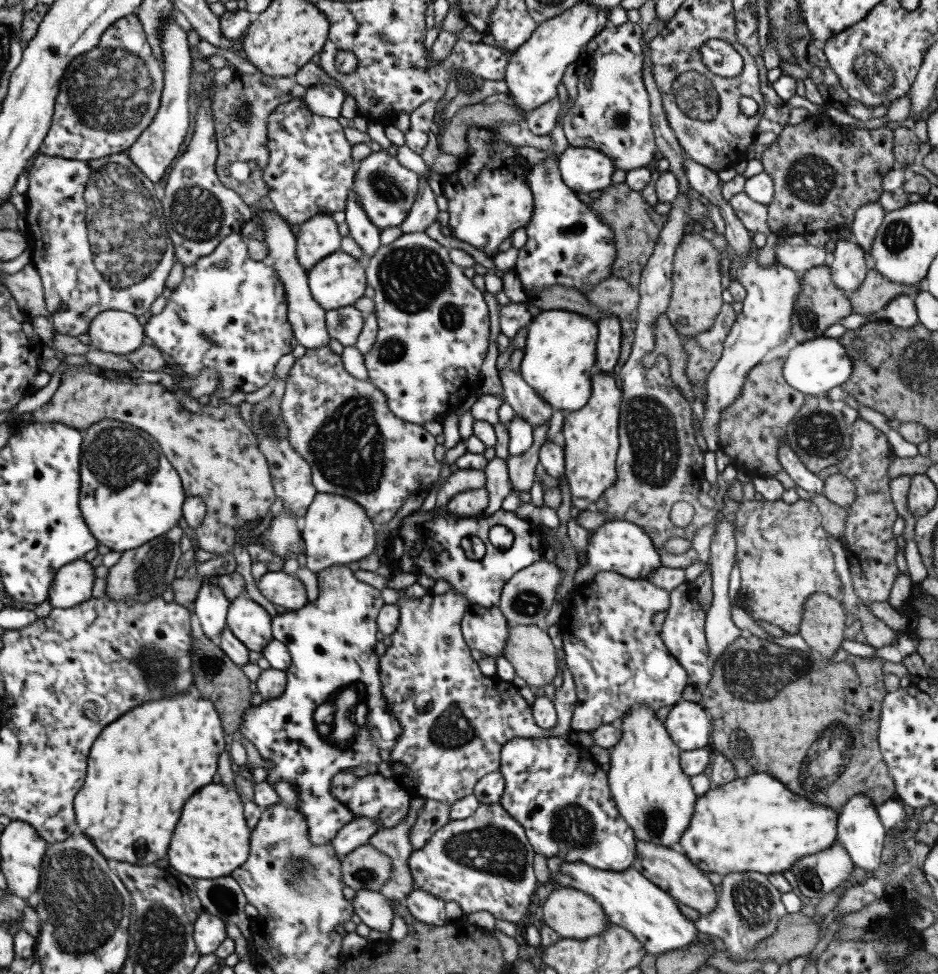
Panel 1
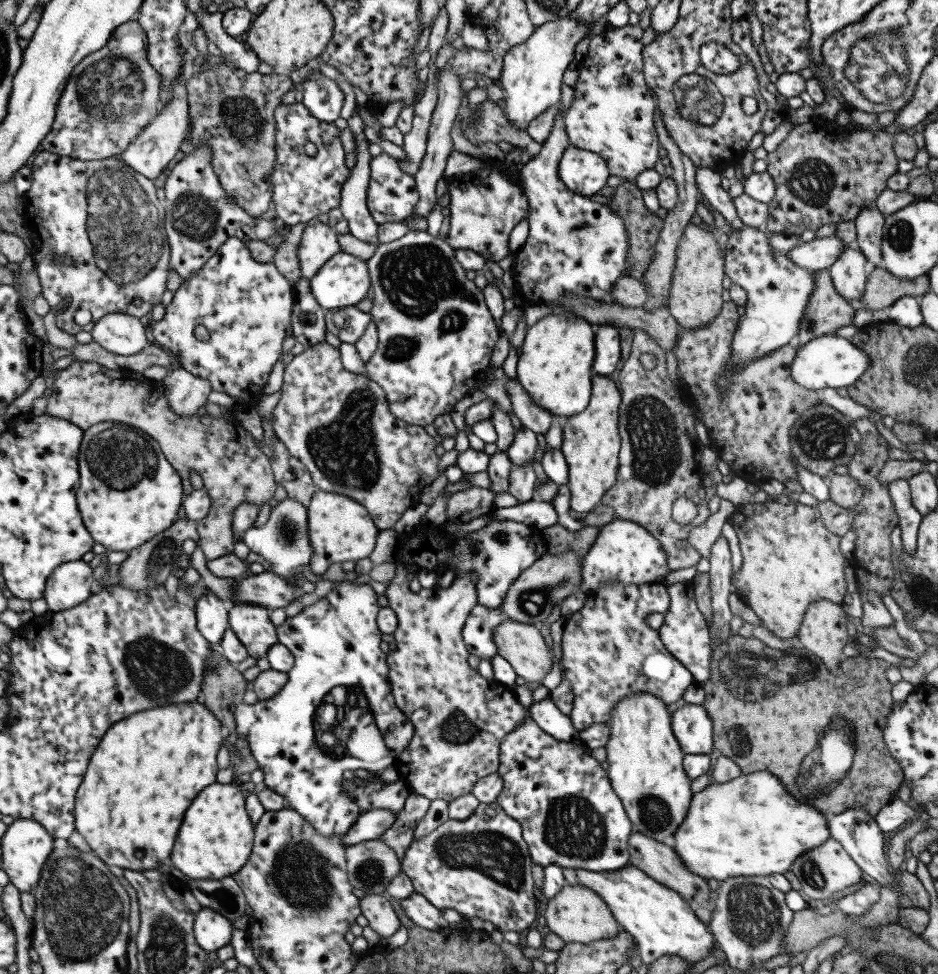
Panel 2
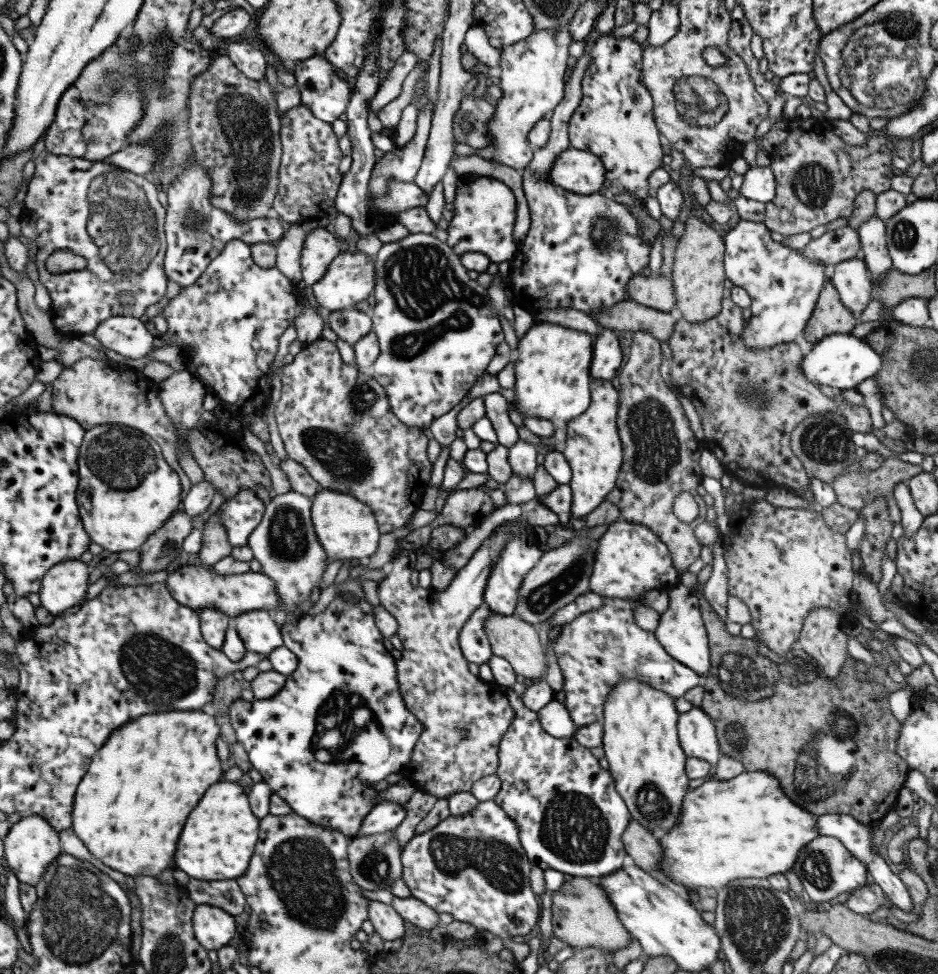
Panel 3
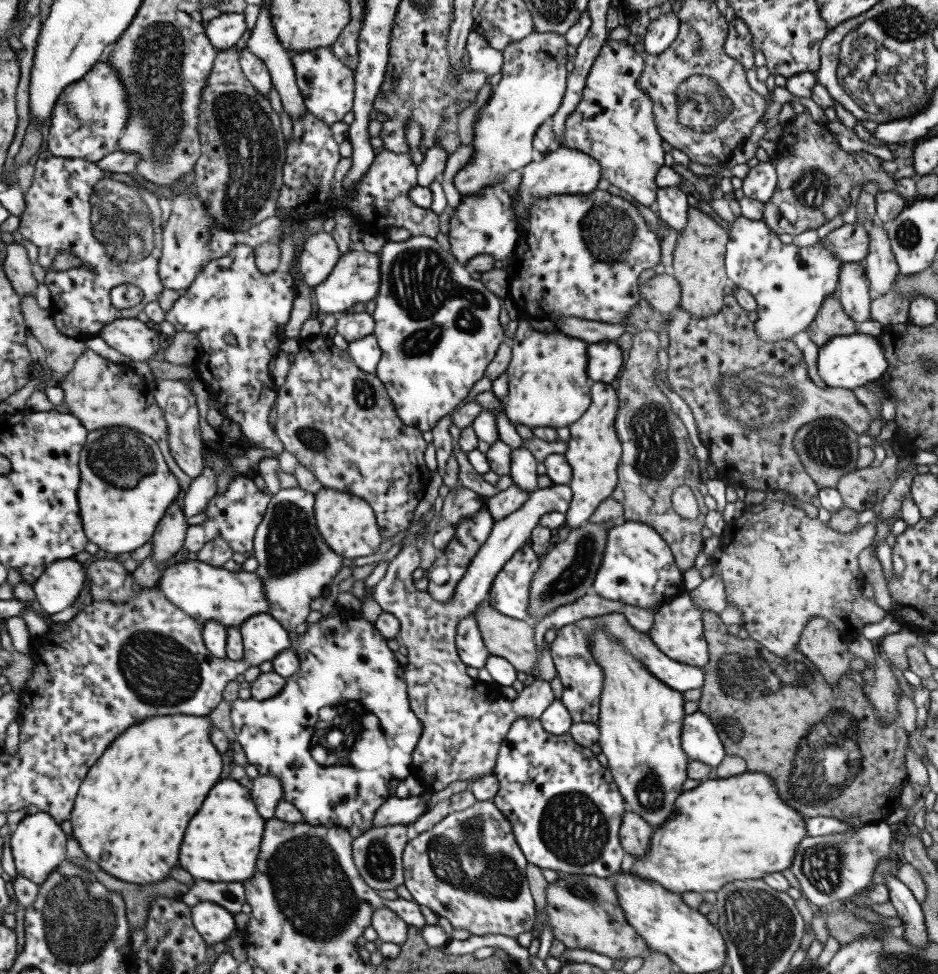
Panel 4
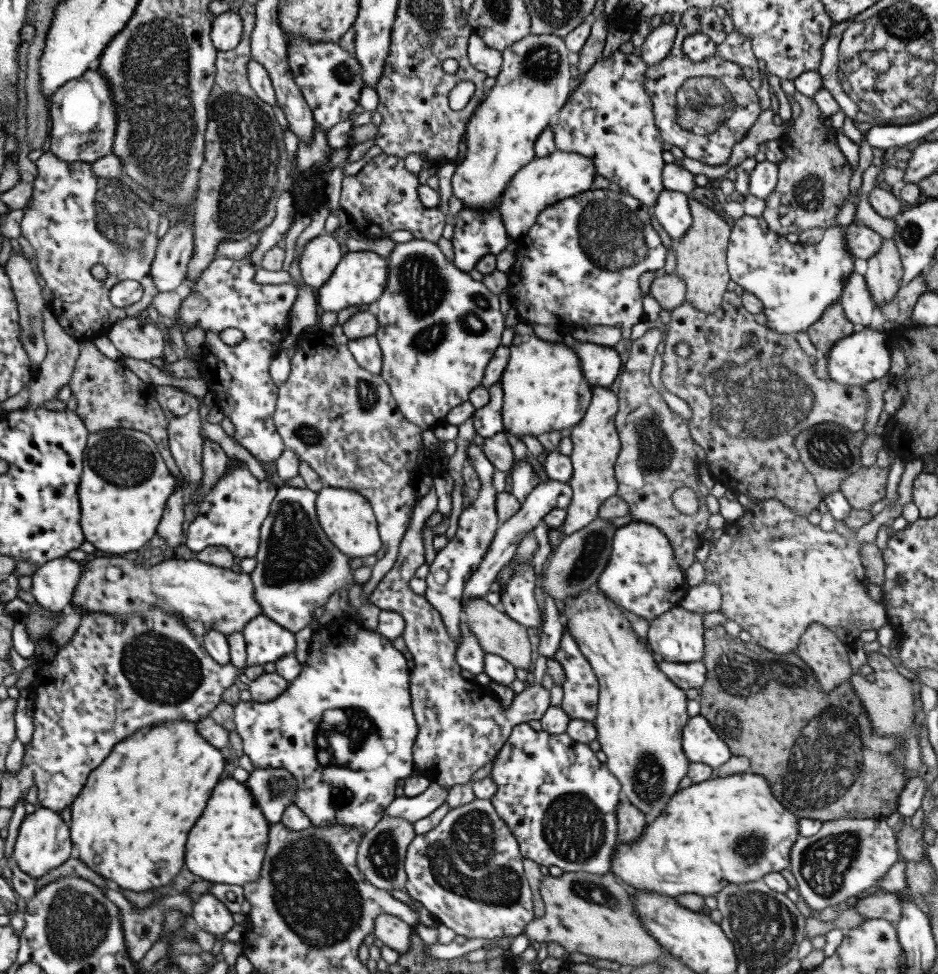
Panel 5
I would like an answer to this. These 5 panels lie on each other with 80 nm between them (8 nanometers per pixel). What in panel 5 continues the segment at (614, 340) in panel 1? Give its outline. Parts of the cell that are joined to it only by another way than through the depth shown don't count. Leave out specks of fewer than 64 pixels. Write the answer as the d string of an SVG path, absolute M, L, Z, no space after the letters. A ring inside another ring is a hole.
M570 336L563 343L577 353L581 374L590 386L609 387L619 374L619 355L614 347L579 342Z

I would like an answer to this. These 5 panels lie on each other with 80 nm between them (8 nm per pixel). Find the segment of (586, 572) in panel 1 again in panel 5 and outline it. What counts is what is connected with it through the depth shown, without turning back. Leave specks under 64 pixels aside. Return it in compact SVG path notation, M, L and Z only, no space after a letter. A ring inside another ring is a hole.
M635 520L613 533L610 555L596 587L615 605L647 622L678 606L687 589L684 571L676 563L667 537L656 526Z

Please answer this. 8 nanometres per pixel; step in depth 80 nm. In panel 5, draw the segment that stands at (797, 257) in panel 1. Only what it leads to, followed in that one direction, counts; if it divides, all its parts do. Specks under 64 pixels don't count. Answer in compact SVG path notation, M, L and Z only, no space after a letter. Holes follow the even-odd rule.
M854 221L844 227L844 238L848 252L857 260L867 260L880 247L882 239L860 222Z

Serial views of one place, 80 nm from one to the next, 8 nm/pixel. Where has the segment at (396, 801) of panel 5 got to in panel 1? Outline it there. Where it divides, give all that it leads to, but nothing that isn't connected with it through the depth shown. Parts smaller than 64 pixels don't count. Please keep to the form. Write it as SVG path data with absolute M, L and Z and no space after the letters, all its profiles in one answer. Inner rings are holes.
M365 816L354 818L347 824L344 824L333 835L333 838L330 838L330 845L333 847L338 858L341 859L354 848L367 843L369 837L377 830L379 828L376 820Z

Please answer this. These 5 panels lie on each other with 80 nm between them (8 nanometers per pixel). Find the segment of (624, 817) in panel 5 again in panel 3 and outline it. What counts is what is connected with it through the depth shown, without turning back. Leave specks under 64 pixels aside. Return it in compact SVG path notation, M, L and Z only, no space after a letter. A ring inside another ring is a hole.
M630 818L621 840L626 854L631 856L637 868L658 881L668 883L660 871L660 860L662 863L663 858L660 842L644 826Z

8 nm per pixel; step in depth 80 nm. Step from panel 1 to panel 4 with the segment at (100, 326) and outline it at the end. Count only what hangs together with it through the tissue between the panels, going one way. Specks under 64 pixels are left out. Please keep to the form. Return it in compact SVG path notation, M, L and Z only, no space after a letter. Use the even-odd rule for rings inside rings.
M120 316L101 327L99 338L135 362L151 362L152 356L159 350L157 333L136 318Z

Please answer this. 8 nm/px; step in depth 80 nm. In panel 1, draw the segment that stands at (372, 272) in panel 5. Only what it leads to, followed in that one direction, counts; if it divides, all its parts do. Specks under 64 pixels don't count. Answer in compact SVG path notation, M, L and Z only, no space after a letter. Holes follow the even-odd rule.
M337 249L307 272L310 295L323 310L353 305L366 287L364 262Z

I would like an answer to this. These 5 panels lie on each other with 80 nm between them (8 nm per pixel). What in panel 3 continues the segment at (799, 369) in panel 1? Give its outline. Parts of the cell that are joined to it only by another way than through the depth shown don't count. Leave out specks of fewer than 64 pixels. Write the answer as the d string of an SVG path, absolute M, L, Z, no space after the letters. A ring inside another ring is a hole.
M830 334L812 344L812 348L802 356L800 371L807 382L813 385L831 386L833 390L847 390L863 382L865 378L873 377L879 370L881 361L879 355L863 338L847 334Z

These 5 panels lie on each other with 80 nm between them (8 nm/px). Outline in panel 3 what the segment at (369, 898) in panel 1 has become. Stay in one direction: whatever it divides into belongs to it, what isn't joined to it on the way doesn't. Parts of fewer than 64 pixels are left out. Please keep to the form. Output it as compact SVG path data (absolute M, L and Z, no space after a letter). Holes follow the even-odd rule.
M368 900L366 911L375 934L378 934L386 944L404 935L404 920L391 905L377 900Z

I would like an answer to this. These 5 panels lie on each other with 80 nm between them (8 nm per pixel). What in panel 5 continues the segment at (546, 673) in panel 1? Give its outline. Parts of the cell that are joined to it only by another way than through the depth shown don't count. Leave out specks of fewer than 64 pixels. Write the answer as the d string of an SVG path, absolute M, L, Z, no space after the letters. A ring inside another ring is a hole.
M475 596L473 598L461 599L462 617L467 624L467 628L471 629L473 638L477 638L477 646L481 648L484 654L495 654L511 663L515 669L531 669L531 642L527 636L527 629L521 624L514 622L504 613L495 610L490 606L483 597Z

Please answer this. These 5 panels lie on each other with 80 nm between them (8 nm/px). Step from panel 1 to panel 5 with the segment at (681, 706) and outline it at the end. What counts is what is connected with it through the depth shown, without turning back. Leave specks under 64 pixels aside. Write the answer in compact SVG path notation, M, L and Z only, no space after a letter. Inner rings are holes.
M700 713L688 717L681 734L681 749L689 763L700 762L717 768L731 758L727 746L719 740L716 731Z

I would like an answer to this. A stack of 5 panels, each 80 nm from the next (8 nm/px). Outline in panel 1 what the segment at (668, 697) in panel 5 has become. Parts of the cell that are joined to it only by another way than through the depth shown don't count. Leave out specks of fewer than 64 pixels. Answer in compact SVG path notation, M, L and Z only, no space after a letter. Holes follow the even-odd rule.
M638 702L617 722L622 735L609 750L610 767L606 772L606 779L614 805L621 818L629 825L634 838L657 846L670 847L680 840L682 831L687 828L698 796L689 785L689 777L681 770L678 759L681 750L669 739L663 723L655 718L654 713L655 710Z

